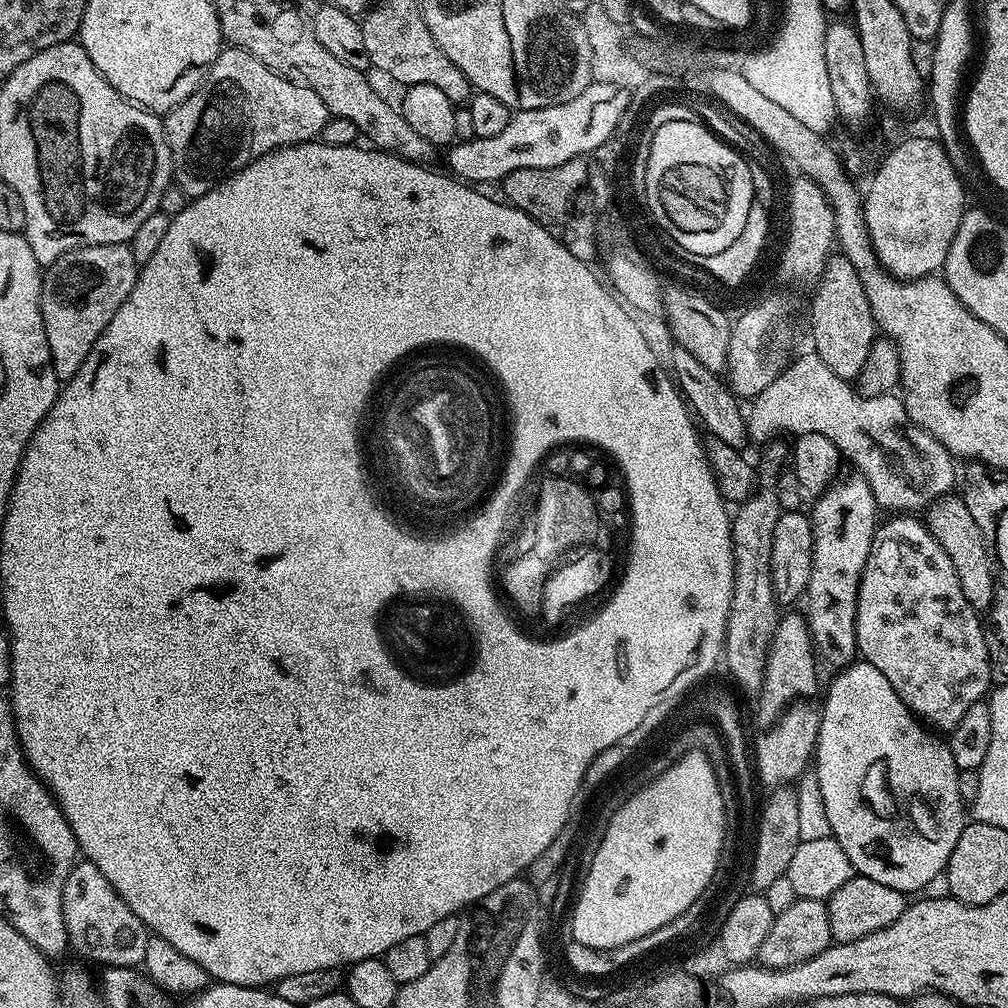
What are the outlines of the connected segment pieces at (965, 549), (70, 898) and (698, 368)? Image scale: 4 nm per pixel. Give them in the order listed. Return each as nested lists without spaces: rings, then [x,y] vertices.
[[[956,494],[942,496],[936,503],[928,505],[926,523],[934,538],[938,538],[942,550],[950,554],[950,562],[954,562],[962,594],[966,594],[966,602],[970,602],[970,606],[978,610],[991,608],[998,576],[994,571],[994,560],[990,555],[986,536],[980,533],[982,525],[974,522],[974,514],[970,514],[967,503]]]
[[[82,860],[73,865],[63,886],[62,912],[74,952],[103,967],[133,968],[143,963],[150,933],[93,863]]]
[[[676,346],[672,352],[672,368],[670,364],[670,372],[674,377],[681,396],[688,402],[689,409],[698,417],[699,423],[704,423],[703,431],[709,436],[717,436],[722,438],[722,442],[726,442],[726,446],[734,446],[743,449],[749,443],[748,439],[748,421],[745,413],[740,412],[741,401],[731,392],[727,383],[714,370],[706,370],[706,366],[702,366],[702,362],[698,362],[698,358],[694,358],[694,354],[690,354],[690,350]]]

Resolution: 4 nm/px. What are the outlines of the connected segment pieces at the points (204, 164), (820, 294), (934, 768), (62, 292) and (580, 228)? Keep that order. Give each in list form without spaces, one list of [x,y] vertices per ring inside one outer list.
[[[225,47],[209,68],[204,81],[194,90],[194,94],[190,94],[190,98],[183,100],[163,117],[164,133],[168,135],[172,155],[174,183],[190,198],[206,194],[217,184],[227,180],[235,172],[242,171],[250,162],[262,158],[267,152],[273,152],[275,148],[315,141],[329,119],[326,102],[322,102],[322,98],[318,98],[314,90],[306,90],[306,86],[298,86],[282,78],[246,50]]]
[[[833,254],[825,262],[820,279],[815,281],[813,288],[816,289],[812,292],[811,347],[815,359],[838,374],[838,378],[855,381],[866,363],[866,354],[870,354],[870,346],[878,338],[876,319],[870,310],[866,290],[862,290],[862,278],[858,278],[858,270],[850,266],[850,258]]]
[[[853,662],[837,672],[840,673],[833,678],[828,697],[823,697],[819,709],[820,730],[814,753],[814,773],[822,792],[831,837],[845,851],[859,875],[913,894],[947,869],[958,834],[964,829],[966,806],[956,795],[960,769],[947,743],[913,716],[902,698],[894,694],[894,686],[890,686],[874,666]]]
[[[107,244],[106,246],[82,246],[59,256],[53,264],[47,265],[40,281],[40,309],[42,322],[46,326],[46,342],[50,346],[50,366],[56,371],[56,379],[66,382],[78,374],[86,354],[98,342],[102,330],[118,314],[118,306],[126,302],[130,290],[134,290],[138,265],[128,244]]]
[[[584,158],[562,162],[562,166],[514,170],[514,174],[506,174],[506,178],[502,182],[502,188],[504,188],[502,196],[512,207],[522,210],[530,218],[537,220],[547,232],[554,234],[554,238],[558,238],[558,242],[562,242],[562,246],[566,246],[566,250],[570,250],[570,254],[574,254],[574,258],[592,262],[596,251],[600,248],[600,240],[596,237],[596,216],[592,212],[576,212],[592,196],[592,172],[594,173],[593,165]]]

